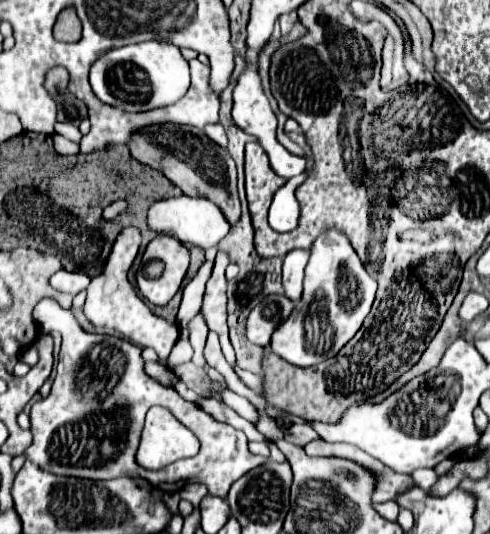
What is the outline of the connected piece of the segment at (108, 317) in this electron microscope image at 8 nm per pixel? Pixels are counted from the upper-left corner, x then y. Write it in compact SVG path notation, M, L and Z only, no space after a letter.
M136 227L122 229L120 235L116 237L104 273L92 279L92 295L86 297L84 315L94 327L104 329L106 333L126 339L138 347L152 347L158 353L158 357L166 361L174 343L178 341L178 329L176 325L168 325L162 317L156 317L150 311L150 307L140 297L136 297L136 291L128 281L128 271L138 253L138 247L140 247L140 229Z

